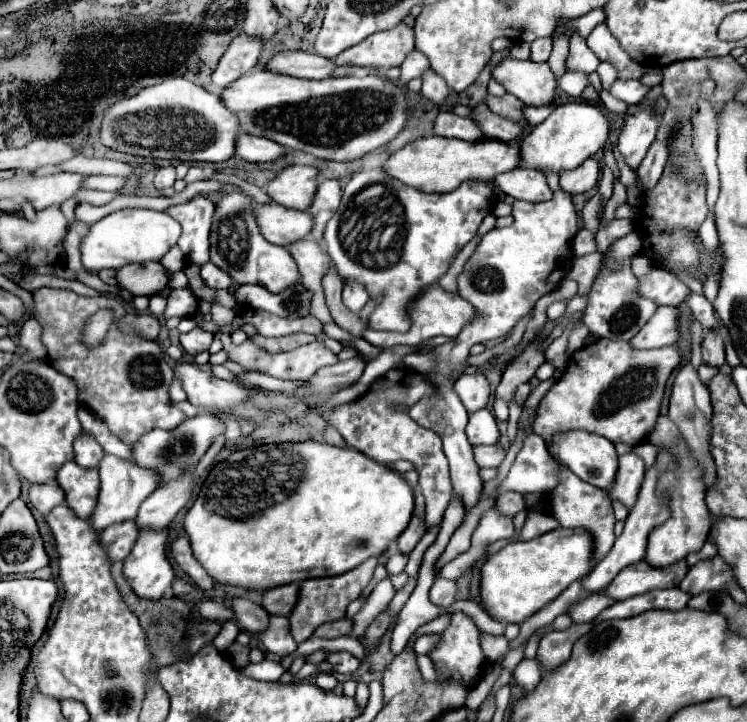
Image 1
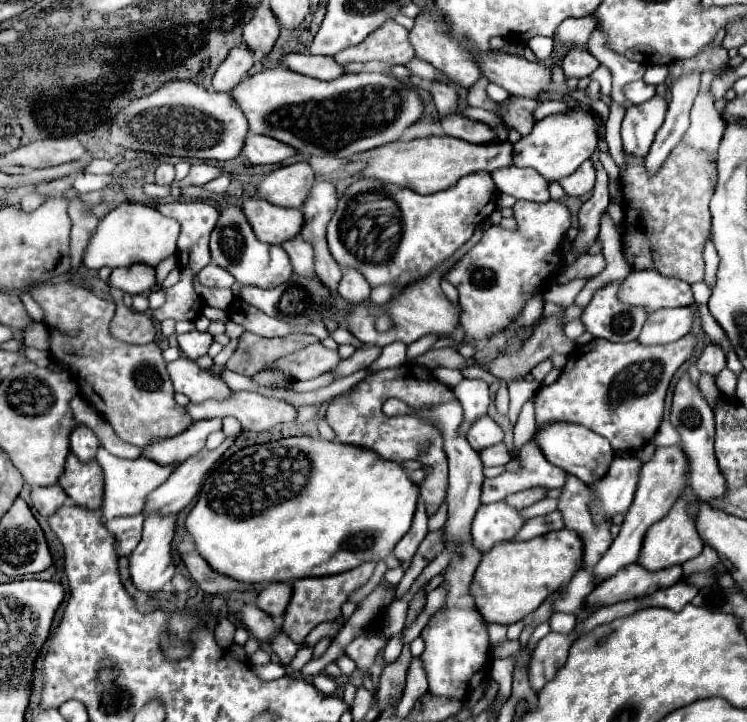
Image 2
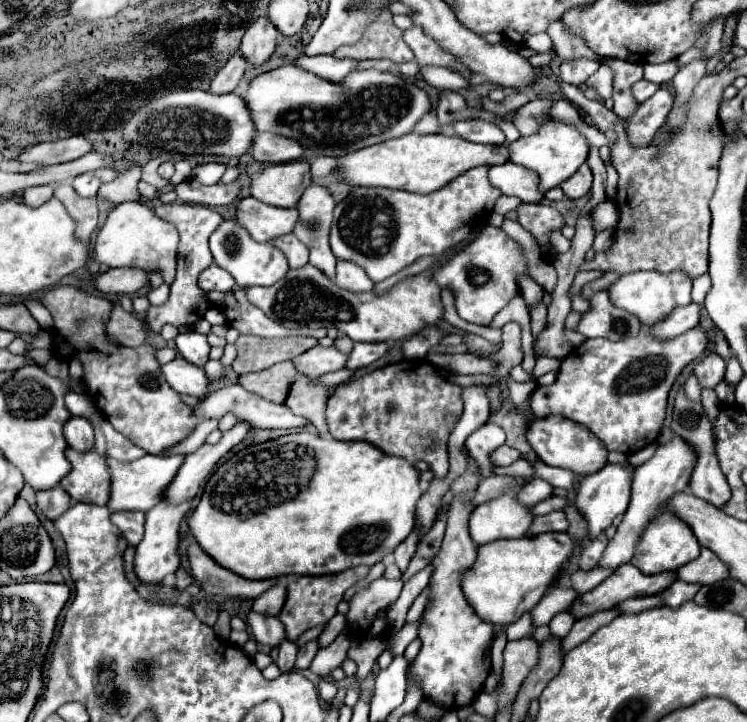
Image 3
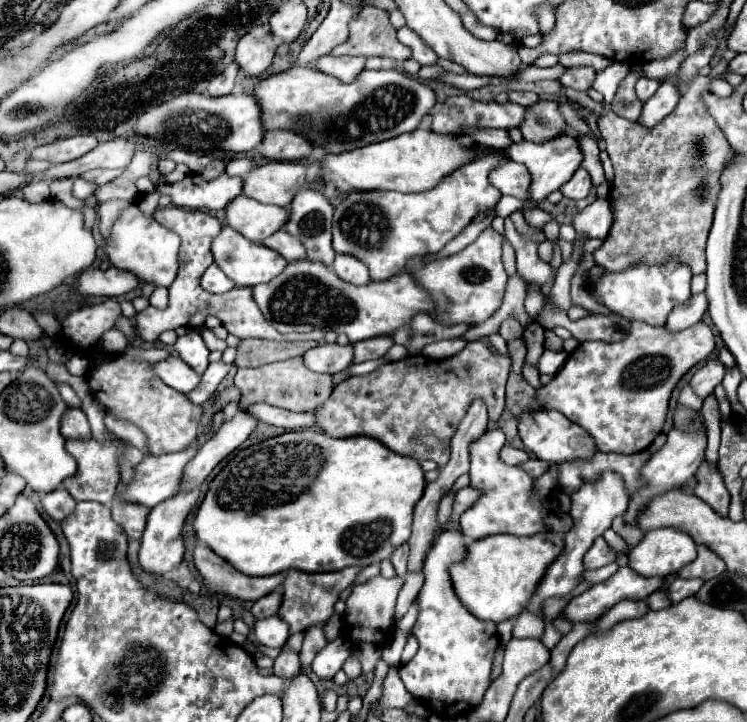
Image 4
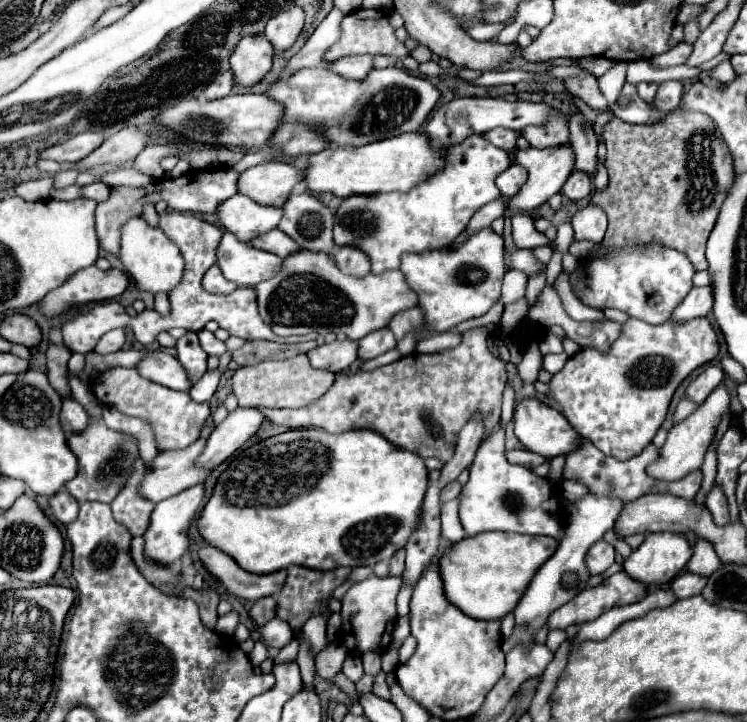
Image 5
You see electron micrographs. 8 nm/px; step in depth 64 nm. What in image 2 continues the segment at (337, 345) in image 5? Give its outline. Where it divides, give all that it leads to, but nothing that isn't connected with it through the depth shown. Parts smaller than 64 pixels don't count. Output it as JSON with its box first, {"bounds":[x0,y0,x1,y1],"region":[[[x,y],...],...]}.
{"bounds":[272,342,342,380],"region":[[[316,342],[294,354],[288,354],[288,356],[276,360],[272,366],[284,370],[286,374],[290,374],[296,380],[310,380],[324,372],[334,370],[340,364],[340,360],[342,358],[336,350],[328,350],[328,348],[320,346],[320,342]]]}

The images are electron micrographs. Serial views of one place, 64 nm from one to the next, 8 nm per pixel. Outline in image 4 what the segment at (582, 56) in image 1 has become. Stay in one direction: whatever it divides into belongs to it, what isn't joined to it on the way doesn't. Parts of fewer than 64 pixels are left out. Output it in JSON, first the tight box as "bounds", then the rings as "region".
{"bounds":[560,68,596,92],"region":[[[568,68],[566,74],[560,78],[564,88],[574,88],[576,92],[588,92],[592,88],[592,82],[596,78],[596,72],[592,68]]]}

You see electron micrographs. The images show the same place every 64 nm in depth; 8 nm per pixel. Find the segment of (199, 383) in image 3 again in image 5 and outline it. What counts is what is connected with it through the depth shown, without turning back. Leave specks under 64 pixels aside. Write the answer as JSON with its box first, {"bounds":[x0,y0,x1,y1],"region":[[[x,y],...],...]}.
{"bounds":[136,350,188,390],"region":[[[146,350],[146,356],[136,364],[136,370],[140,370],[142,378],[148,378],[160,386],[172,388],[172,390],[188,390],[188,376],[186,370],[180,366],[180,362],[166,354],[164,350]]]}

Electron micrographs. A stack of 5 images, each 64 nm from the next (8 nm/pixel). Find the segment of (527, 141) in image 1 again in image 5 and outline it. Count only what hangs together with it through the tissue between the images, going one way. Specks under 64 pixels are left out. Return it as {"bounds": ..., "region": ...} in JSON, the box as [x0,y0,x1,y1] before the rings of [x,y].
{"bounds":[508,144,574,212],"region":[[[568,144],[566,146],[558,146],[558,148],[550,148],[550,150],[538,150],[538,148],[530,146],[528,150],[518,150],[514,160],[528,170],[528,180],[520,188],[520,192],[514,194],[508,200],[508,210],[510,212],[530,212],[530,210],[536,210],[544,202],[548,202],[548,198],[552,198],[554,194],[560,192],[560,188],[564,186],[566,178],[574,170],[574,154],[572,154],[572,148]]]}

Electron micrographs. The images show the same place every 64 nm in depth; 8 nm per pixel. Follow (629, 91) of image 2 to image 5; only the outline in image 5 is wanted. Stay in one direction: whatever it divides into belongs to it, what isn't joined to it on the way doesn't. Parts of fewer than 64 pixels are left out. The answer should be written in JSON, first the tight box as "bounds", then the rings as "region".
{"bounds":[638,82,658,102],"region":[[[642,82],[642,84],[638,84],[638,94],[646,102],[654,102],[656,90],[658,90],[658,84],[654,84],[654,82]]]}

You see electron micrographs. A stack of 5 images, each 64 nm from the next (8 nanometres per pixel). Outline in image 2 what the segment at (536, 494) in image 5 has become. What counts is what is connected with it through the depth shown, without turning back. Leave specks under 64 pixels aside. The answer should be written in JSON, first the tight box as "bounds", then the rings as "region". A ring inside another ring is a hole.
{"bounds":[466,416,524,552],"region":[[[484,416],[470,428],[470,432],[466,434],[466,440],[480,454],[480,450],[484,450],[486,446],[500,444],[504,440],[504,432],[490,416]],[[506,500],[480,506],[472,522],[472,540],[480,552],[490,550],[494,544],[512,540],[524,526],[520,510],[512,508]]]}

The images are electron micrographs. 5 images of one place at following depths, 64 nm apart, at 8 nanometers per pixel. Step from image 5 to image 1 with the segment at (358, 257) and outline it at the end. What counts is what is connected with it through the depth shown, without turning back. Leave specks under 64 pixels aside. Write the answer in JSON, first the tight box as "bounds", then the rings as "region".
{"bounds":[342,282,368,312],"region":[[[346,282],[344,290],[342,290],[342,302],[348,310],[360,312],[364,308],[364,304],[368,302],[368,290],[364,290],[364,286],[360,286],[360,282]]]}

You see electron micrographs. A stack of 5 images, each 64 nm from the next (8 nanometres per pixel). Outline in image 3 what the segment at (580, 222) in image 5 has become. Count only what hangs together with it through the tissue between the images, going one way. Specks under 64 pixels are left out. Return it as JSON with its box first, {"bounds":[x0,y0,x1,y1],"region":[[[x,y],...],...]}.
{"bounds":[592,200,618,234],"region":[[[612,200],[602,202],[602,204],[596,206],[596,210],[592,212],[592,226],[594,226],[596,234],[602,232],[602,230],[608,230],[608,228],[614,228],[616,222],[618,222],[618,212],[616,212]]]}

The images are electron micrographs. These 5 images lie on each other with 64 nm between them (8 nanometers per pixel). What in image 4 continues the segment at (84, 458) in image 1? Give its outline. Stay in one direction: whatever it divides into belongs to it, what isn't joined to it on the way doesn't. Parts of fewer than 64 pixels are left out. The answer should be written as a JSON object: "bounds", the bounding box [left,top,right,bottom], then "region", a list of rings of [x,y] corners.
{"bounds":[60,408,90,438],"region":[[[68,408],[62,418],[60,428],[64,438],[90,438],[90,424],[80,408]]]}

